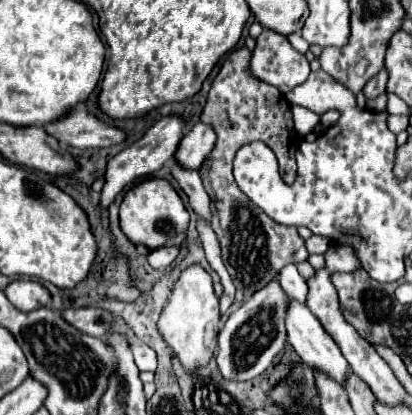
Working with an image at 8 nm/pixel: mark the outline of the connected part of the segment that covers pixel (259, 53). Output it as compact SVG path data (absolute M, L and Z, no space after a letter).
M263 29L251 51L249 73L259 81L277 87L281 93L289 93L309 77L309 61L291 47L285 35Z

